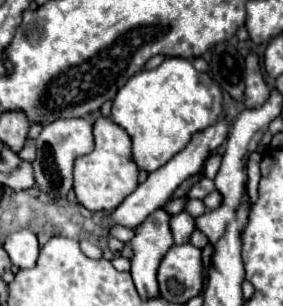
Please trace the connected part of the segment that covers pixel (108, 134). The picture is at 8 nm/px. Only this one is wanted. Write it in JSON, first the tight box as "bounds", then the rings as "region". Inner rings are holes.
{"bounds":[73,119,139,211],"region":[[[95,119],[93,123],[95,149],[89,155],[83,155],[75,161],[73,173],[73,191],[77,201],[85,205],[89,211],[111,211],[115,209],[129,193],[133,193],[139,185],[139,169],[133,163],[131,155],[131,139],[125,129],[115,125],[111,119]]]}

